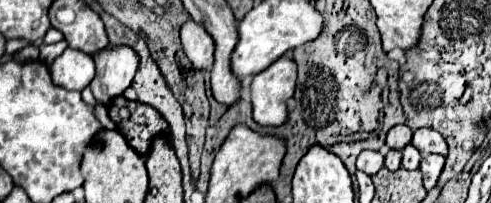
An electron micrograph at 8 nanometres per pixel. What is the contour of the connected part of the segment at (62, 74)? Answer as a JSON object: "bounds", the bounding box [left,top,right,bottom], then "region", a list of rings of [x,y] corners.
{"bounds":[50,49,95,91],"region":[[[66,49],[52,65],[50,75],[56,85],[64,89],[82,91],[95,76],[95,63],[91,55],[80,53],[78,49]]]}

